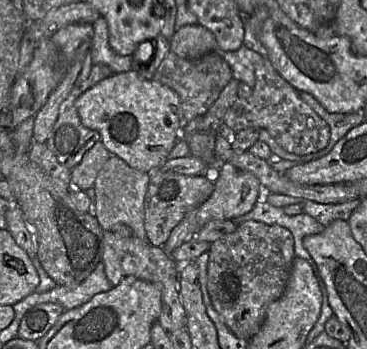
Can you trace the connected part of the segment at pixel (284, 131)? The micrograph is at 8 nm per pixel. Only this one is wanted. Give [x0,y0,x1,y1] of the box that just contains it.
[224,57,330,155]

